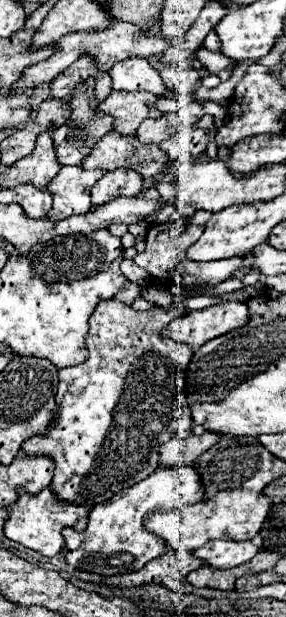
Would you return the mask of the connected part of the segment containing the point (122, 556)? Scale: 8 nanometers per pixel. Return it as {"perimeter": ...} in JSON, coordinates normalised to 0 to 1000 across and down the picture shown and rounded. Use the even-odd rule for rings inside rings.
{"perimeter":[[[678,755],[552,759],[510,778],[406,801],[392,810],[378,810],[378,817],[329,820],[315,827],[308,856],[294,862],[224,856],[217,859],[217,869],[231,875],[224,904],[252,921],[301,924],[301,927],[350,930],[350,934],[406,934],[406,930],[434,930],[434,927],[476,927],[580,891],[573,875],[559,875],[531,862],[503,859],[503,853],[497,853],[503,836],[538,827],[685,817],[706,807],[713,807],[713,791],[699,784],[699,771],[685,768]]]}

